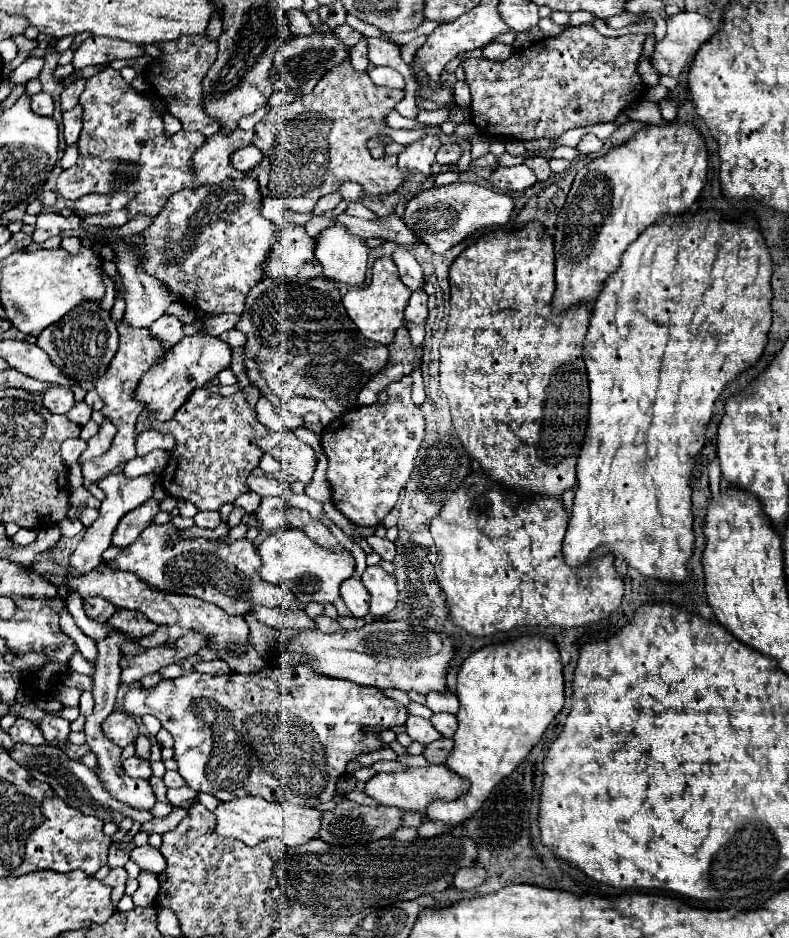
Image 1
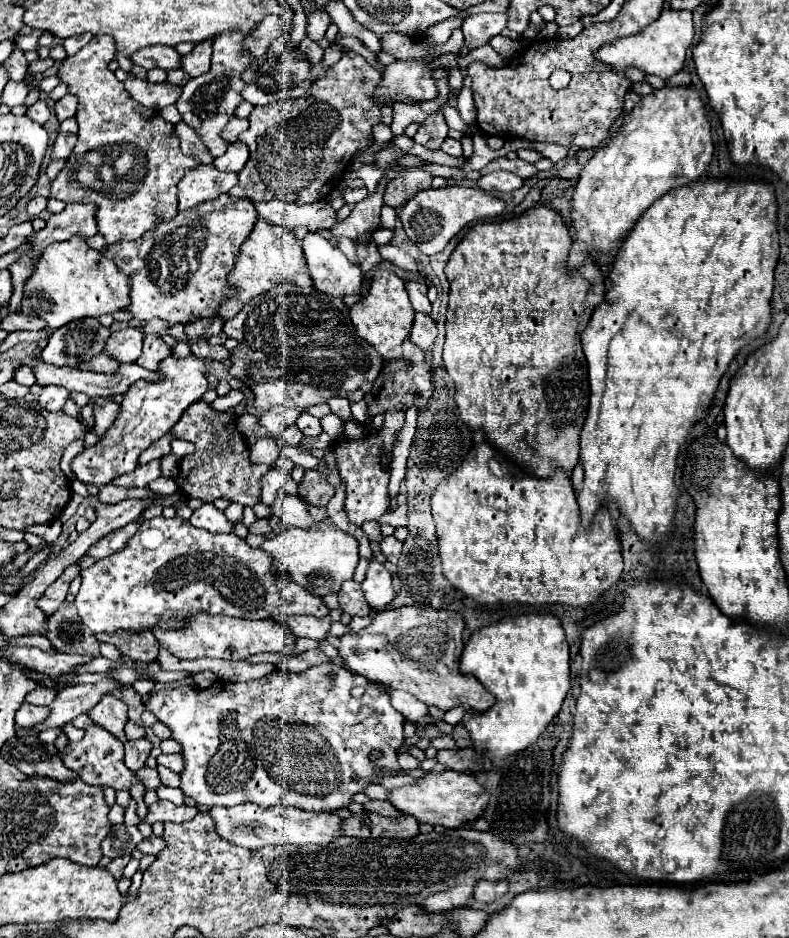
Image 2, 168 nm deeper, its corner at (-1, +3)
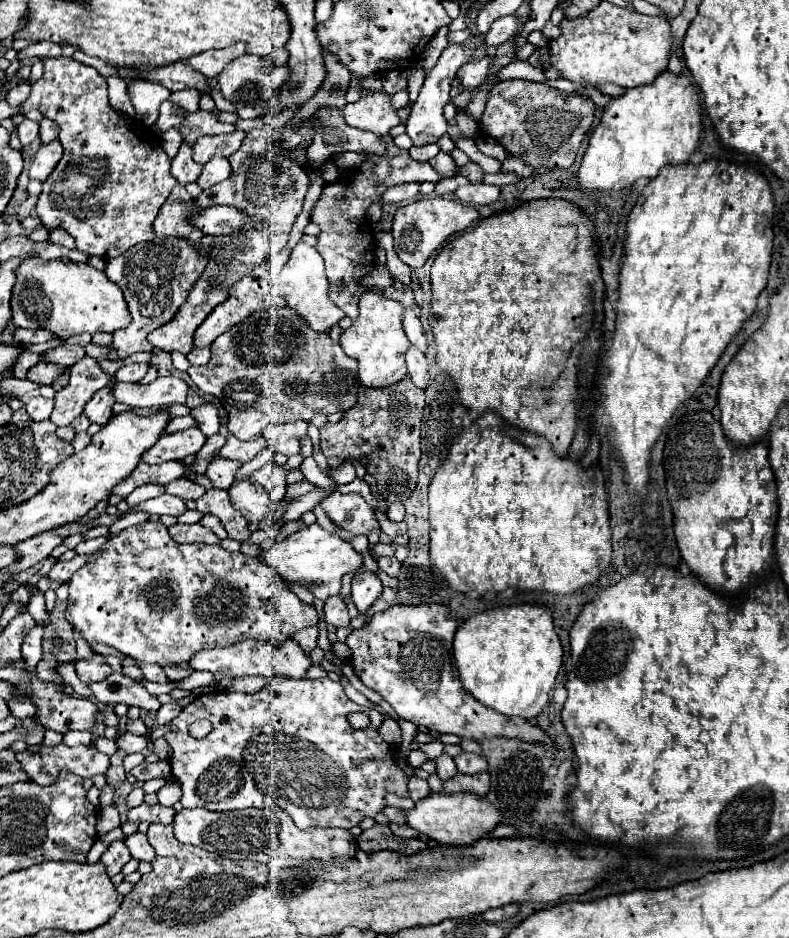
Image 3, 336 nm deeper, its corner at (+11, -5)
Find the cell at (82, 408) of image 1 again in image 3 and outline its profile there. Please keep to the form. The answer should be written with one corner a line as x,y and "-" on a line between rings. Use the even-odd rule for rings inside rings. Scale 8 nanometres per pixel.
85,356
71,366
69,382
55,394
55,408
51,412
51,422
57,426
69,426
77,416
81,416
85,404
97,390
103,388
111,376
107,376
97,360

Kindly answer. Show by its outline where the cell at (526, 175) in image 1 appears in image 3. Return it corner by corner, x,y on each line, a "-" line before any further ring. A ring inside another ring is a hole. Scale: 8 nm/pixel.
465,184
455,190
455,196
459,202
469,206
485,206
499,198
499,186
489,184

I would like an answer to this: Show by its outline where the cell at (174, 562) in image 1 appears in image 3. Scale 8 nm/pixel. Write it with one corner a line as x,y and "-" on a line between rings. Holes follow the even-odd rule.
143,522
139,526
131,526
127,530
123,530
121,534
117,534
115,538
107,540
99,552
97,558
93,562
87,562
85,566
81,566
71,582
69,582
69,608
67,608
67,620
71,622
73,628
77,628
81,632
81,636
87,642
103,642
109,644
113,648
117,648
121,654
133,658
135,662
149,662
149,664
159,664
159,666
169,666
169,664
185,664
191,660
191,656
203,648
215,648
215,646
231,646
237,644
241,640
247,638
255,638
255,640
263,640
271,646
281,646
285,640
289,640
297,630
303,630
307,626
317,624
317,610
311,604
301,602
283,582
283,578
265,562
261,562
261,558
251,558
245,556
241,552
227,552
221,546
201,546
201,544
177,544
169,538
167,528
161,522

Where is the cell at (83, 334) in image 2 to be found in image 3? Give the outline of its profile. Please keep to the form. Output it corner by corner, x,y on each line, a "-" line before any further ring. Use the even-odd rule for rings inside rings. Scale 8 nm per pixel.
63,342
61,346
57,346
55,350
49,350
45,354
49,358
49,362
53,364
59,364
59,366
73,366
73,362
79,362
83,356
85,356
85,350
77,344
67,344

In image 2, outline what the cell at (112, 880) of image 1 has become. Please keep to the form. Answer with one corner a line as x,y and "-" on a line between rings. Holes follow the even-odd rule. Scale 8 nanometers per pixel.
127,854
127,856
119,856
119,858
115,858
115,860
111,860
111,864
107,866
107,870
113,874
113,878
115,880
121,880
121,876
123,876
123,868
127,866
127,862
131,860
131,856

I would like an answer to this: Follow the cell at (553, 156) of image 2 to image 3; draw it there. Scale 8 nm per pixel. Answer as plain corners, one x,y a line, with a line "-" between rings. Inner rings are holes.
507,158
507,160
501,164
501,172
503,172
503,174
515,174
515,176
527,178
527,176
531,176
533,168
531,168
531,166
525,166
519,158

